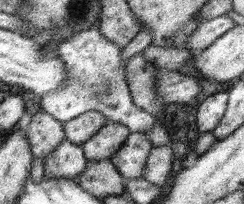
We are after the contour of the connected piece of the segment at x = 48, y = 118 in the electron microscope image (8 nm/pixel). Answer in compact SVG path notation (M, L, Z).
M43 110L32 116L24 133L28 137L32 155L42 160L54 152L65 139L64 123Z

